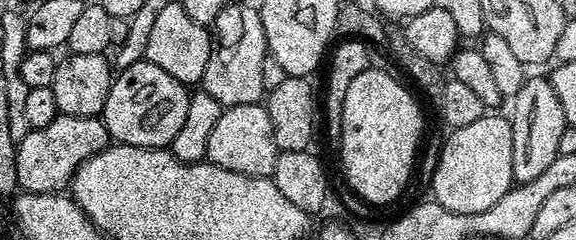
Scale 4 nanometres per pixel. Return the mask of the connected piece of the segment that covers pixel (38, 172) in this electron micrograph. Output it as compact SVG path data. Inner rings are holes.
M57 114L46 128L30 130L16 145L16 185L29 194L55 194L72 185L72 177L90 156L110 144L108 129L100 118Z

